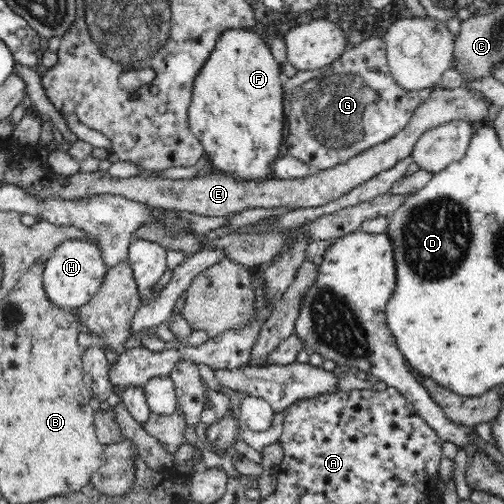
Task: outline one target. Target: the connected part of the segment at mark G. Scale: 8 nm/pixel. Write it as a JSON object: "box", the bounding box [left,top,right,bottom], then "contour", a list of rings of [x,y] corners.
{"box":[283,36,440,171],"contour":[[[370,36],[346,49],[330,70],[293,90],[290,115],[287,116],[288,134],[283,138],[287,154],[316,171],[344,164],[349,158],[392,138],[407,125],[413,112],[428,101],[432,92],[440,89],[440,86],[418,91],[402,89],[391,73],[385,41],[380,37]]]}

